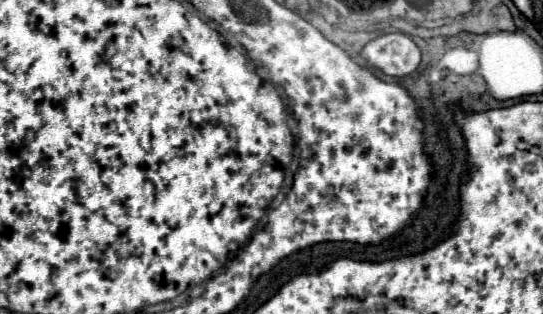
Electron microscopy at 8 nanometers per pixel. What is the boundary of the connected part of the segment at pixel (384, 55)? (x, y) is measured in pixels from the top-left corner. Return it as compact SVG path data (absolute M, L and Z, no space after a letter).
M383 34L363 46L361 58L387 76L407 76L417 70L421 50L405 34Z

